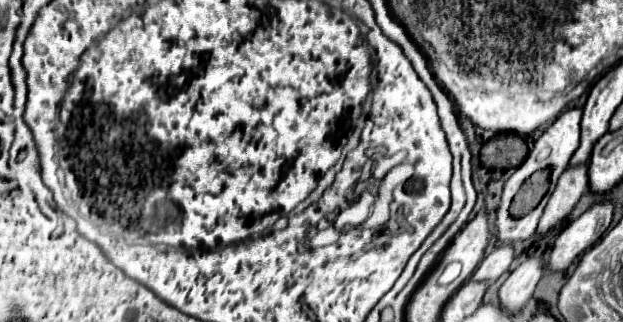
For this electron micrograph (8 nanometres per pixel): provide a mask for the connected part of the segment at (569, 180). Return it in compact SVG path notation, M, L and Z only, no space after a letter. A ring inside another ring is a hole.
M588 162L582 164L582 168L568 168L560 180L556 190L552 192L544 214L540 218L538 224L538 234L548 232L556 222L560 222L562 218L566 218L572 208L576 206L576 202L580 200L580 196L586 192L588 188Z

